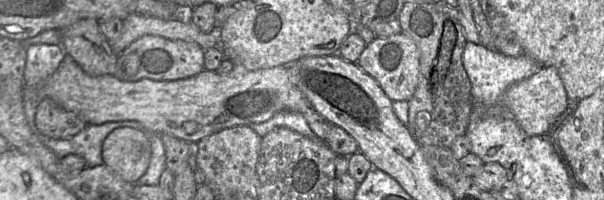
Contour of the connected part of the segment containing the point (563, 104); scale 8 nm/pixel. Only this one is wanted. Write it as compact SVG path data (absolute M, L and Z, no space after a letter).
M542 66L535 74L512 84L503 98L505 112L512 116L529 136L550 134L553 124L567 107L567 94L562 80L553 66Z

